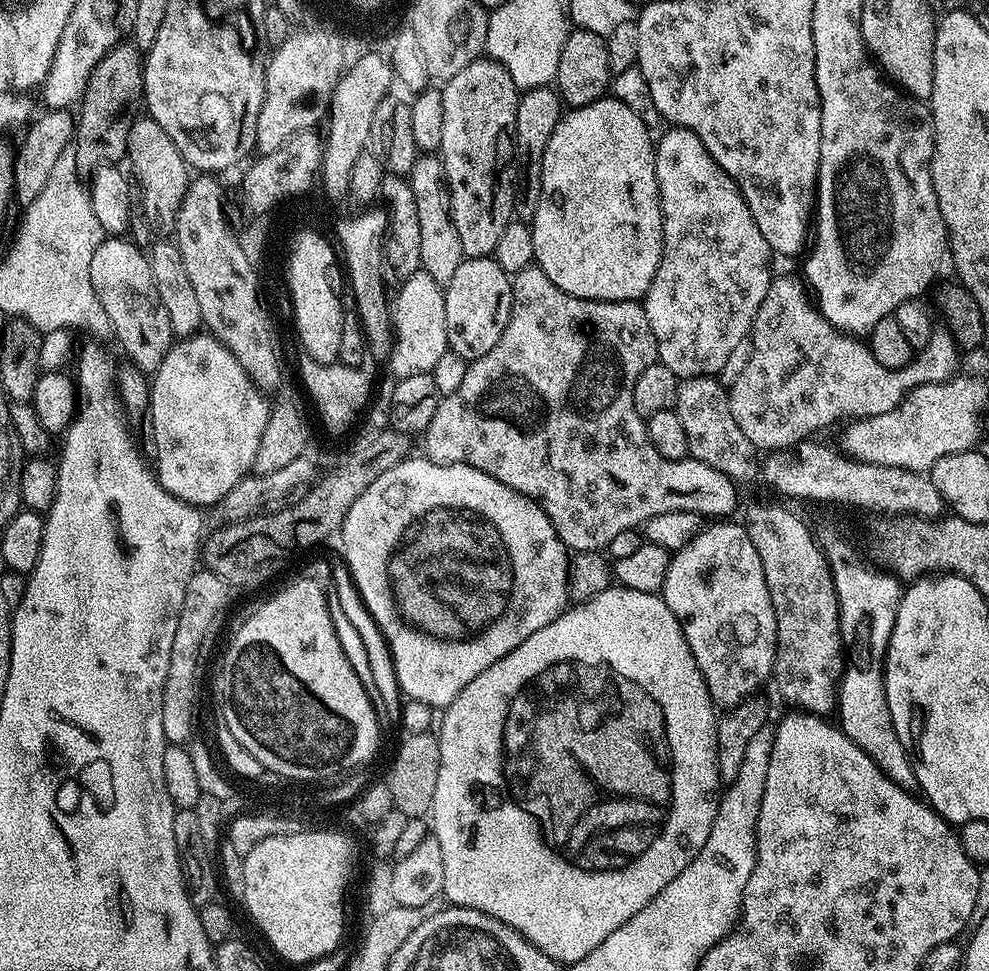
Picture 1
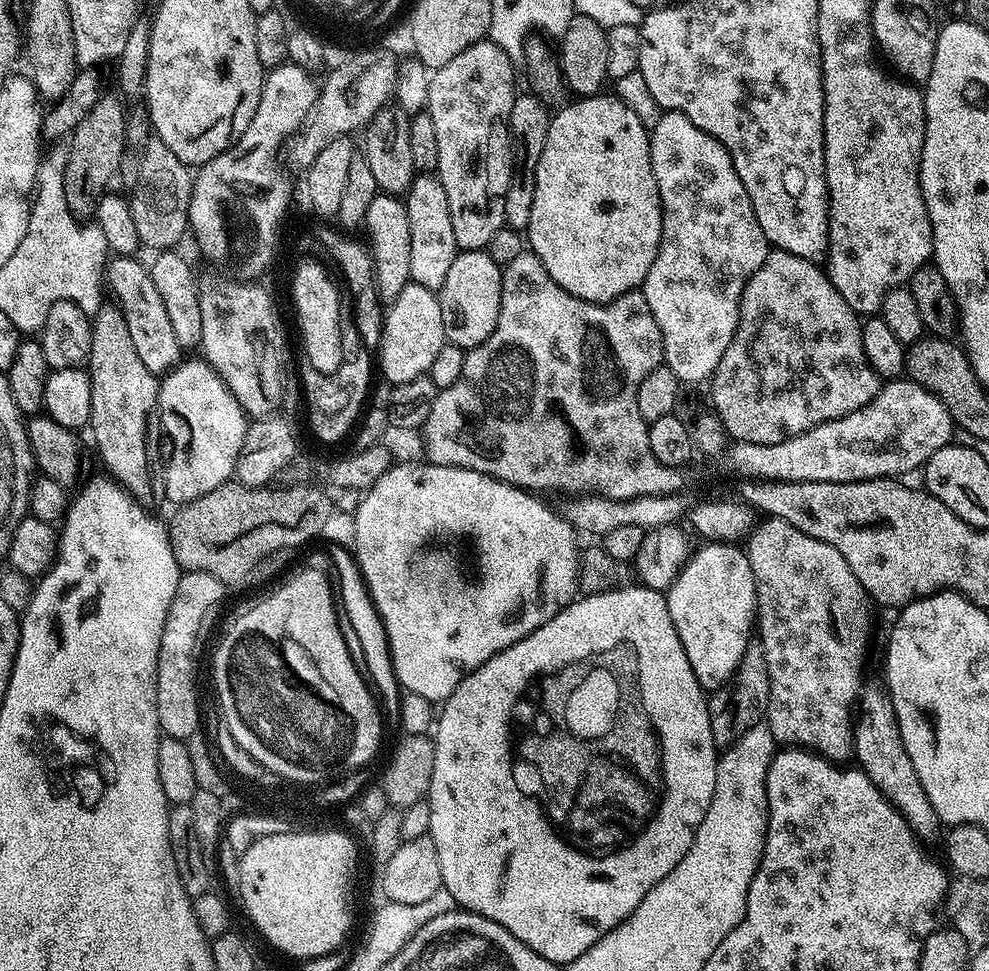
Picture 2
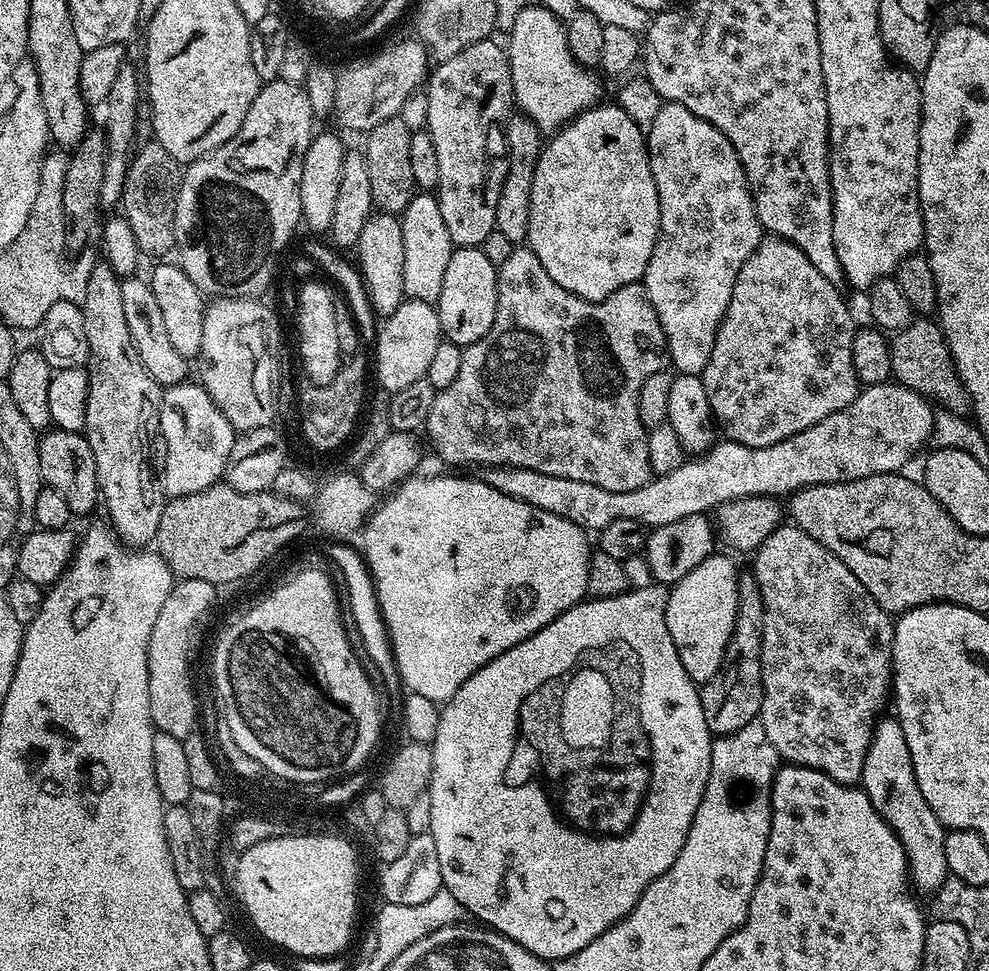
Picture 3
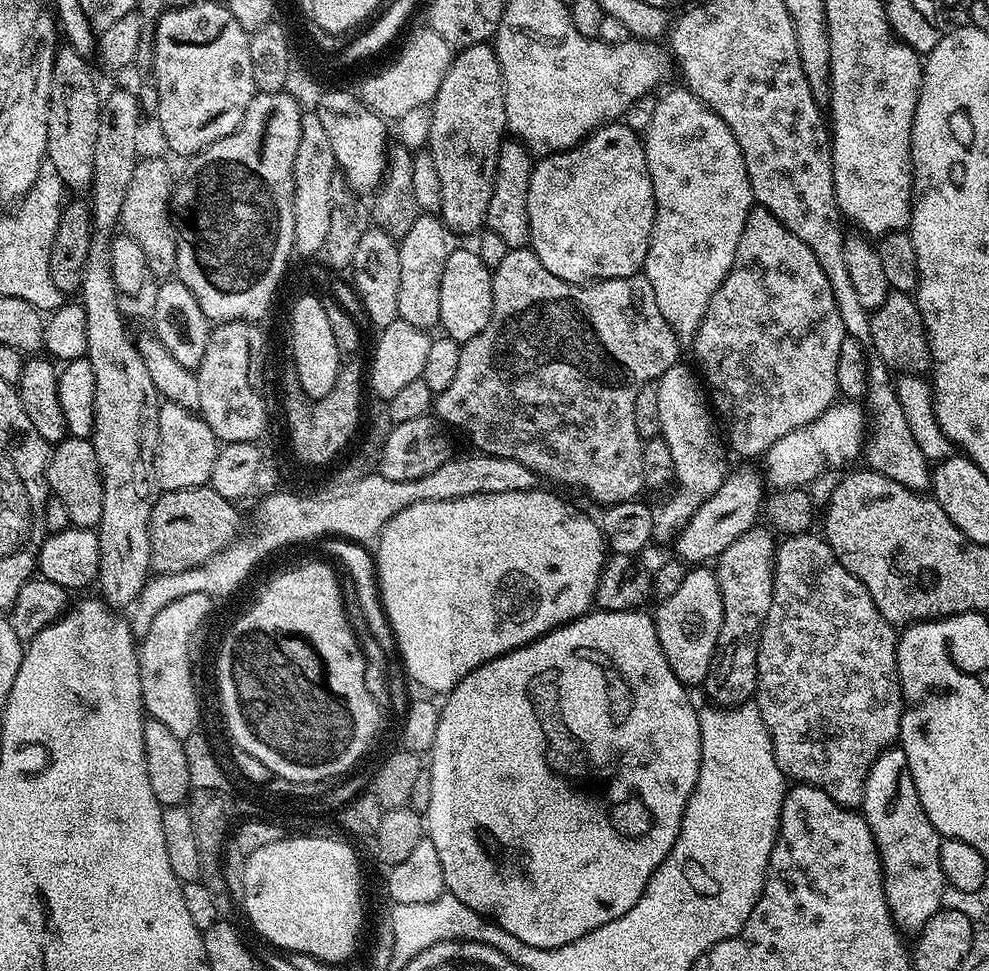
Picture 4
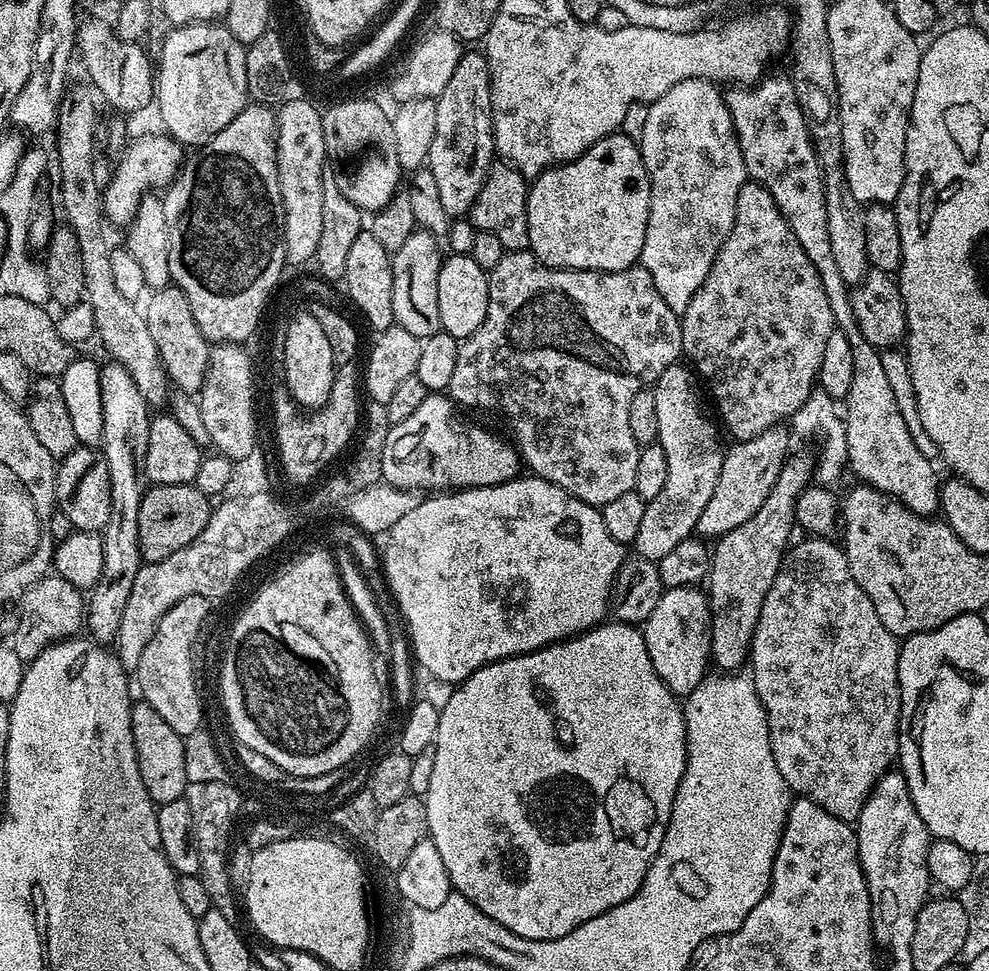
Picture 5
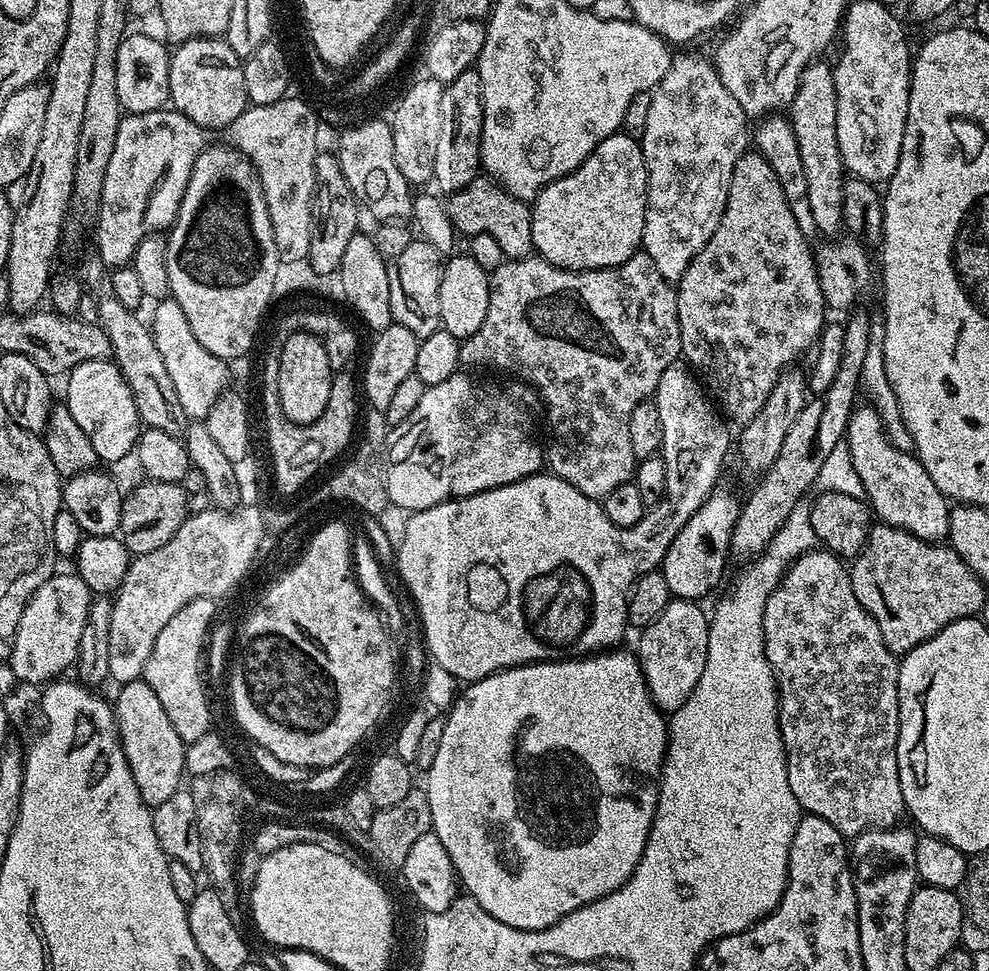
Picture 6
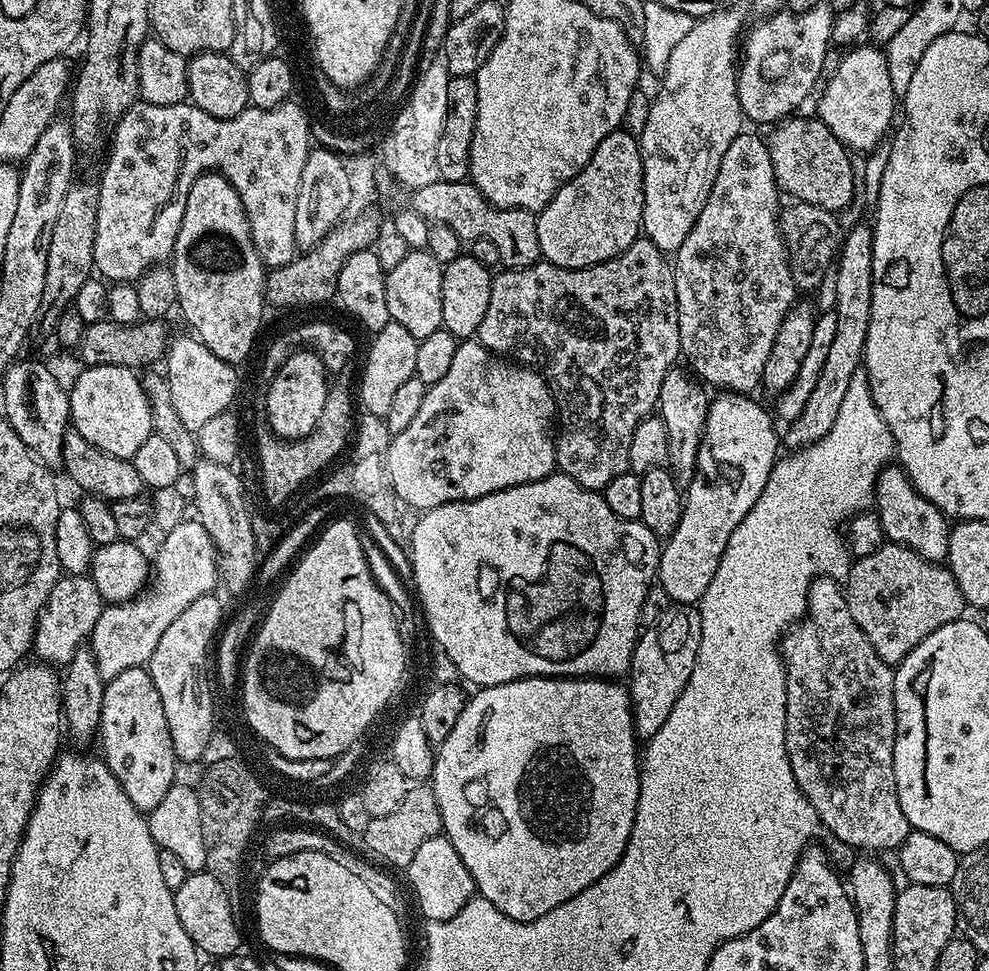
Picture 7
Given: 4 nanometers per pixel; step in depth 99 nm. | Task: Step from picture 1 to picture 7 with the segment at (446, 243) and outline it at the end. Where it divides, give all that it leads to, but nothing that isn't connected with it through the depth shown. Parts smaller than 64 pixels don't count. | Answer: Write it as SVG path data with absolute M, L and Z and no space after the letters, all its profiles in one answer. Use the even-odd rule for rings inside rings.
M409 250L399 266L386 273L386 310L390 310L390 321L406 326L414 338L421 340L426 334L443 328L442 322L442 274L443 267L427 250Z

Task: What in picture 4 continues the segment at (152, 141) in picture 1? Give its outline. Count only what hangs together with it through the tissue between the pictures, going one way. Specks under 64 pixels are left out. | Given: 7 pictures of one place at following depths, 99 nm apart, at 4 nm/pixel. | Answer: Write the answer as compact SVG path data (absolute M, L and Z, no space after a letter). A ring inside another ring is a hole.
M137 159L136 169L121 208L119 223L126 235L134 238L138 246L142 246L142 254L146 254L146 266L153 277L171 277L175 273L178 262L176 226L172 223L170 215L173 187L174 172L172 176L166 161Z

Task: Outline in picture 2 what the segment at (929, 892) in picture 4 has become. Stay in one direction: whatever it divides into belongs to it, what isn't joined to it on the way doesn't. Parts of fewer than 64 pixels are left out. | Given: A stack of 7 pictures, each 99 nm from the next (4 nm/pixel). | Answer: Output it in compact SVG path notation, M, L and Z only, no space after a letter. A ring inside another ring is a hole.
M865 687L861 691L858 697L858 715L855 717L852 730L852 746L854 760L860 771L868 775L874 786L878 786L880 793L906 818L906 822L916 831L917 836L927 838L936 831L941 831L942 825L938 814L934 806L930 806L930 798L926 798L922 782L918 782L918 770L914 770L910 754L906 754L894 702L883 687Z

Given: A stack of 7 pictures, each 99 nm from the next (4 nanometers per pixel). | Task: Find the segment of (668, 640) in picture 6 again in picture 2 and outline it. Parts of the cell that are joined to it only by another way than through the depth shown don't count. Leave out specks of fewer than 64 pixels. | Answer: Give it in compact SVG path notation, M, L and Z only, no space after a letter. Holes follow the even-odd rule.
M708 542L700 547L704 548L697 552L695 549L685 561L676 580L666 591L666 599L682 650L686 650L686 658L690 658L690 670L694 670L694 678L698 678L705 693L711 694L723 688L739 671L750 649L748 639L758 628L758 607L754 570L750 570L747 551L732 542Z

